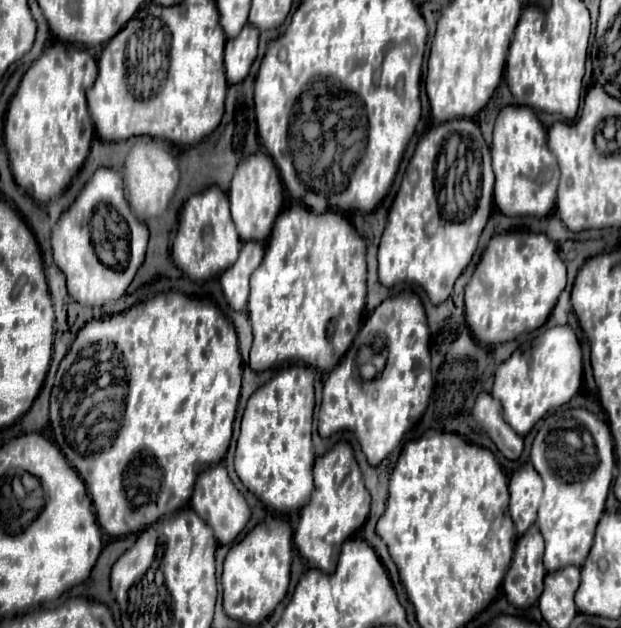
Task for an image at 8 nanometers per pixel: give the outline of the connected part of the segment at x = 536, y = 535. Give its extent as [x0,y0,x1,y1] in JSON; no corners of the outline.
[504,523,546,607]

